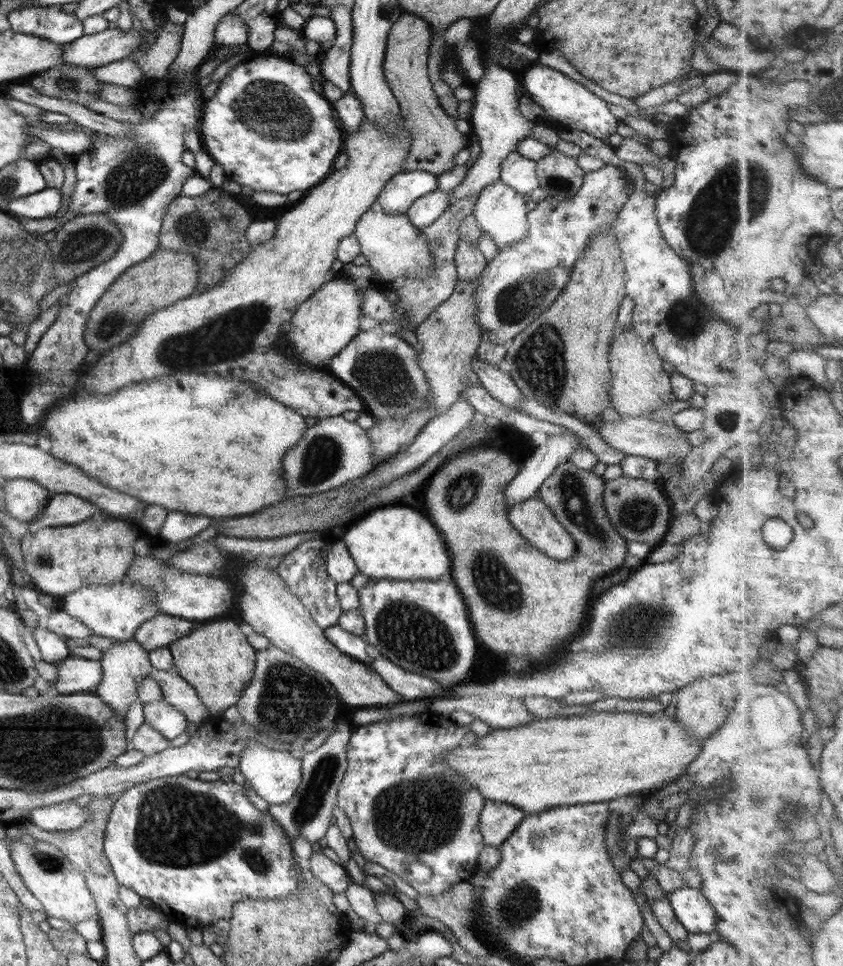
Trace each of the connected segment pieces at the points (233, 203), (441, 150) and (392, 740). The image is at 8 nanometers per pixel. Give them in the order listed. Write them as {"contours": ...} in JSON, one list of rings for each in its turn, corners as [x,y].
{"contours":[[[[211,188],[204,195],[195,198],[181,195],[168,206],[163,216],[159,232],[160,247],[192,253],[197,260],[199,281],[209,287],[216,286],[253,249],[253,244],[245,237],[247,228],[253,221],[252,216],[240,202],[241,198],[230,196],[221,188]]],[[[403,12],[388,33],[383,75],[399,102],[405,126],[411,132],[411,149],[403,170],[426,171],[440,176],[455,166],[456,154],[468,148],[468,135],[456,129],[456,120],[443,109],[433,89],[427,68],[431,38],[431,28],[423,18]]],[[[422,711],[418,716],[404,716],[404,718],[396,718],[396,720],[388,720],[388,722],[377,722],[366,726],[353,728],[347,746],[347,771],[344,773],[344,778],[338,787],[337,806],[345,812],[350,819],[352,826],[352,837],[355,840],[356,846],[365,860],[369,863],[376,862],[392,870],[394,874],[399,876],[404,882],[408,883],[414,890],[418,891],[420,897],[436,897],[448,891],[453,885],[469,882],[476,872],[481,872],[477,863],[481,850],[484,850],[485,840],[479,829],[479,816],[487,801],[482,793],[473,786],[470,782],[466,782],[466,778],[462,778],[461,774],[454,772],[451,766],[443,759],[447,752],[452,748],[465,743],[467,732],[474,732],[477,738],[486,736],[491,731],[491,726],[476,718],[469,725],[457,724],[449,717],[440,715],[434,711]]]]}

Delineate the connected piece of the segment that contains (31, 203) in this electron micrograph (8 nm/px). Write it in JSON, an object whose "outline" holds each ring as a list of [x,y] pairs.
{"outline":[[[46,187],[36,194],[10,201],[7,213],[20,220],[54,217],[62,207],[62,198],[59,189]]]}

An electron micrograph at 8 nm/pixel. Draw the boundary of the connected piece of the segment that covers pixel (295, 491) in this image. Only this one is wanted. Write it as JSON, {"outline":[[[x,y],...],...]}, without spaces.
{"outline":[[[342,416],[328,417],[322,420],[314,421],[314,424],[308,427],[304,432],[302,440],[294,445],[287,453],[284,453],[284,478],[285,494],[288,497],[300,495],[313,495],[323,493],[332,489],[337,489],[347,482],[354,479],[368,476],[375,466],[372,465],[370,437],[364,428],[354,422],[348,422]]]}

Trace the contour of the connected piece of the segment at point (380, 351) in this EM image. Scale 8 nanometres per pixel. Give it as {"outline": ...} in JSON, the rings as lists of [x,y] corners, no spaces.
{"outline":[[[380,326],[371,330],[362,328],[336,356],[330,359],[326,370],[352,389],[366,406],[366,412],[378,420],[408,417],[410,413],[424,409],[424,403],[428,399],[429,384],[419,363],[419,352],[402,337],[384,332]]]}

